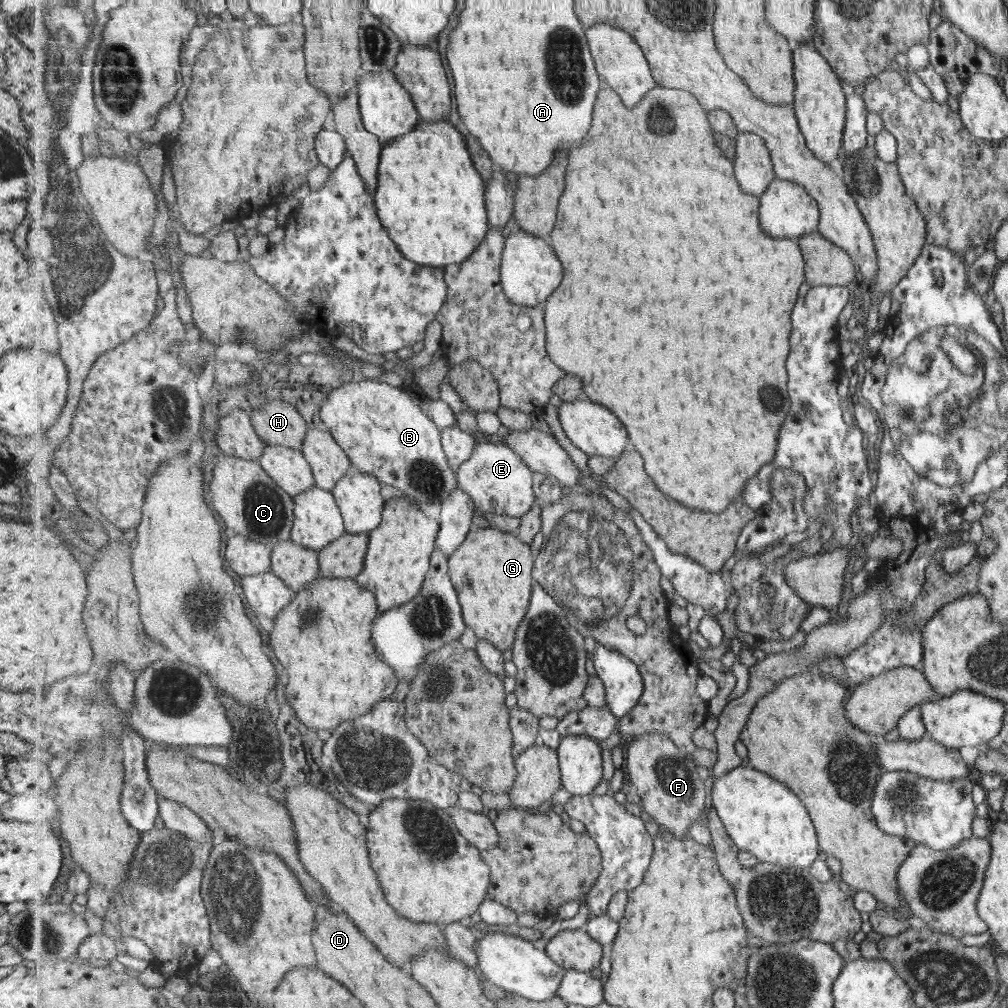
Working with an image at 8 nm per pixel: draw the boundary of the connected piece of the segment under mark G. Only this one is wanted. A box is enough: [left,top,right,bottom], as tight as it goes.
[448,527,535,651]

